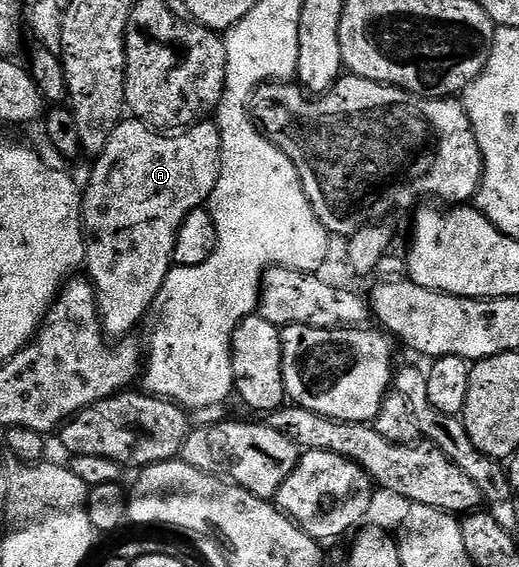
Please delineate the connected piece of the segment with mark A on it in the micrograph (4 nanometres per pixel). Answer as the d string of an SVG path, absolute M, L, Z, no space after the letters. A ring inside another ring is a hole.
M123 120L114 129L112 136L108 140L108 144L104 148L104 152L97 155L95 162L98 163L95 164L94 171L90 174L90 183L84 186L82 196L82 224L86 235L86 261L84 263L84 270L90 281L94 284L94 293L98 295L98 318L102 322L103 332L111 339L120 340L133 335L130 333L137 328L138 321L145 314L147 317L151 313L156 296L160 292L160 288L164 284L164 280L168 276L168 272L174 261L177 234L180 232L185 218L198 207L205 207L210 201L210 194L216 188L216 180L222 167L222 141L220 140L218 123L214 120L203 120L181 132L169 134L159 132L147 126L144 122Z

